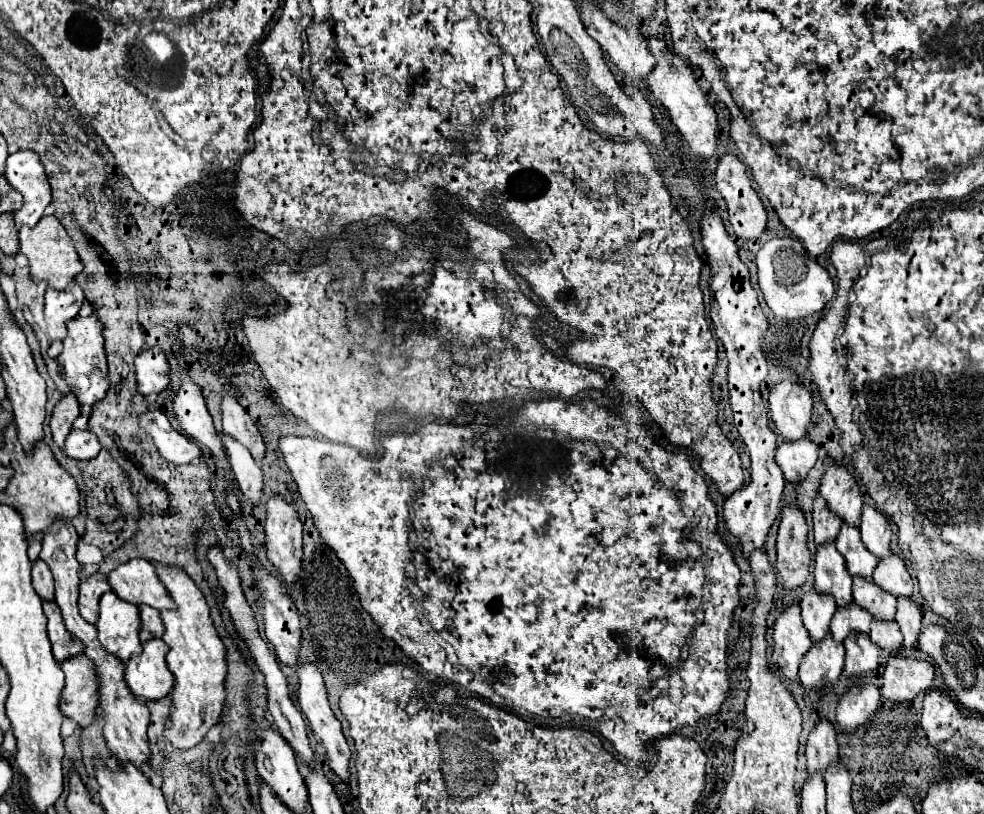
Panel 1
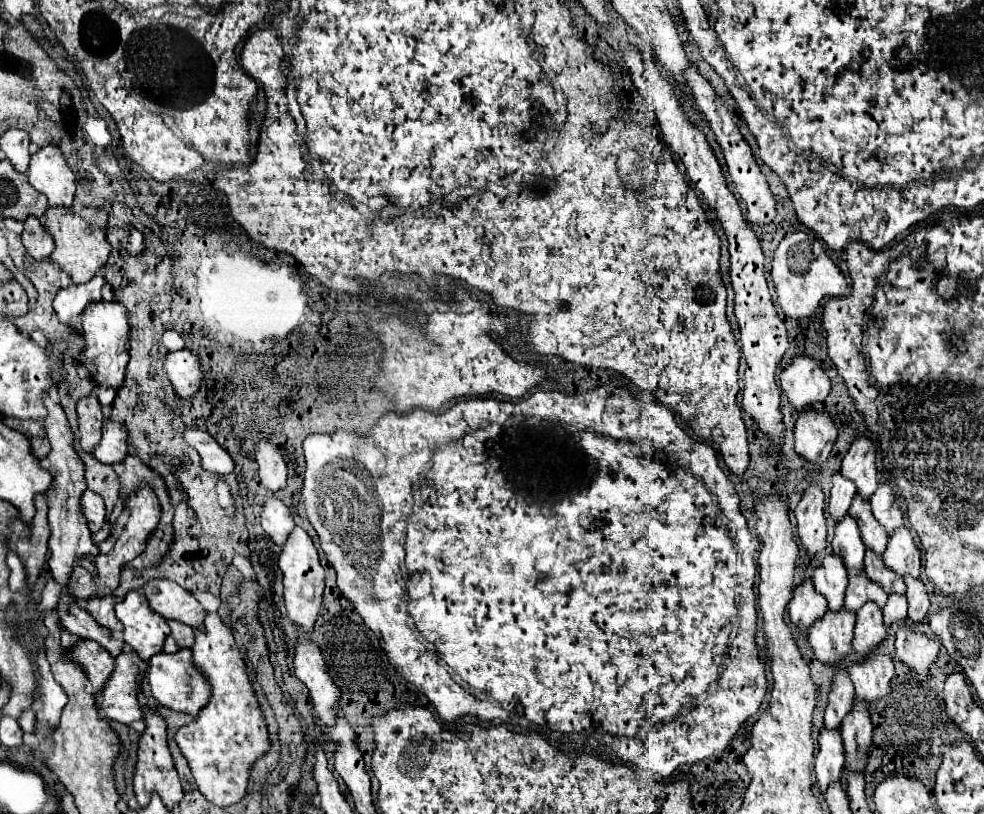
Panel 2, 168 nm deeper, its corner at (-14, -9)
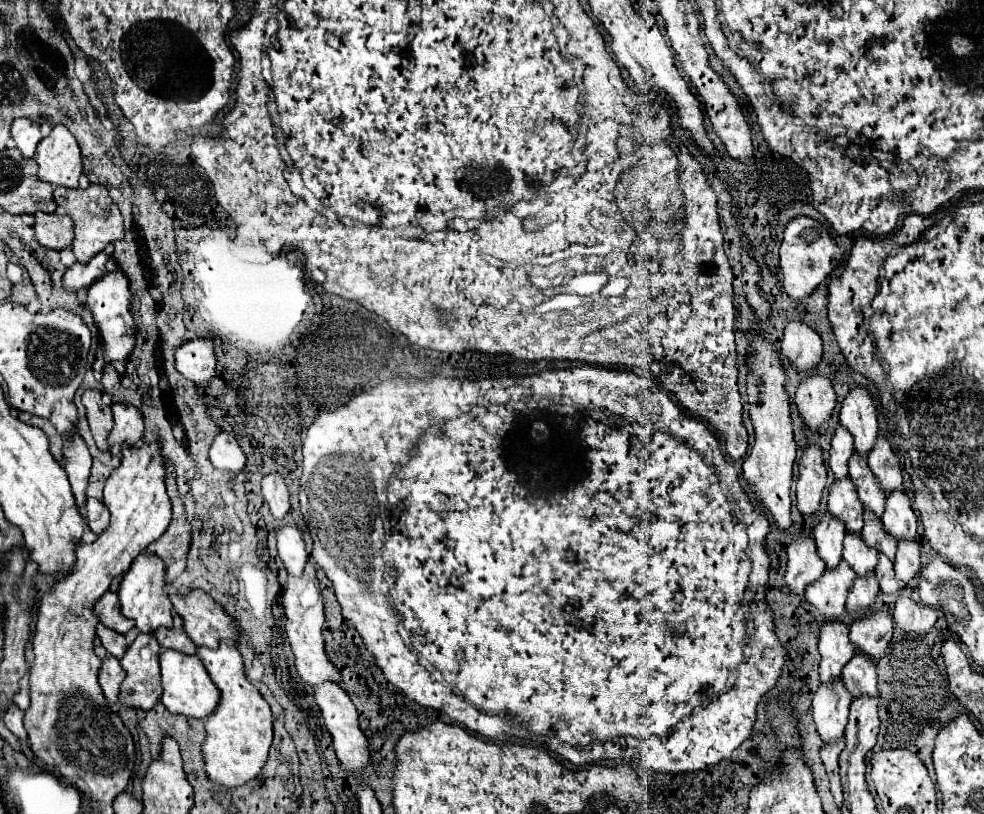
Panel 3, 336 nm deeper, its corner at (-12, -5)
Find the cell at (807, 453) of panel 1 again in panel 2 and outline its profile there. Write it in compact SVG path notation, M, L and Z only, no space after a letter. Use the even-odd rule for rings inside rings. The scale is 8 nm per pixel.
M808 411L796 419L794 441L800 459L812 465L822 465L828 461L830 449L836 441L836 425L828 415Z

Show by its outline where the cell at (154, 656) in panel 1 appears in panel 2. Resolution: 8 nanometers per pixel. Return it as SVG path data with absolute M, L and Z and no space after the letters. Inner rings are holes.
M180 649L172 655L168 653L158 653L156 657L150 659L150 667L148 667L148 683L152 689L152 697L166 709L172 711L182 711L182 713L190 713L196 715L204 705L206 699L210 697L210 685L206 683L206 679L202 677L202 673L192 665L192 651Z

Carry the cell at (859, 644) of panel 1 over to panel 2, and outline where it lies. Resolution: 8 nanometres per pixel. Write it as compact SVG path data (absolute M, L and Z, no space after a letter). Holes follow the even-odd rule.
M866 603L856 613L856 629L854 629L854 651L860 655L870 655L880 649L886 639L886 629L882 623L882 611L876 603Z

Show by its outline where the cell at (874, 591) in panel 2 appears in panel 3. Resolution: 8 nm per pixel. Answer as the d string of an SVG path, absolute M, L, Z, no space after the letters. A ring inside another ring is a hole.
M846 533L844 539L844 551L842 557L852 565L852 569L856 571L856 575L866 575L870 571L874 571L878 559L876 559L876 549L868 547L860 535L856 533Z

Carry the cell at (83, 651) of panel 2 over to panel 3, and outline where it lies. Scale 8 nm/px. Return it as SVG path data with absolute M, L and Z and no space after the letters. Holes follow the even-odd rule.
M106 655L102 661L104 661L104 665L100 669L100 687L102 687L106 699L108 699L110 707L112 707L112 705L120 703L118 695L120 695L120 685L124 681L126 673L124 673L124 669L122 669L122 665L120 665L120 661L116 657Z

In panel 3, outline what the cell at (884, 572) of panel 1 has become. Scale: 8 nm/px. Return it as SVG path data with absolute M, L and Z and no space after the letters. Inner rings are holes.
M902 487L888 493L882 523L884 523L884 529L888 533L892 533L896 539L900 539L900 537L914 539L916 537L916 527L918 527L916 513L910 505L910 497L906 495L906 491Z

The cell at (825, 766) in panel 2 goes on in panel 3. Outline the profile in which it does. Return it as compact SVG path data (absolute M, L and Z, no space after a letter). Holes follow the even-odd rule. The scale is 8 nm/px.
M836 677L832 685L820 683L814 693L812 711L822 741L834 741L844 735L844 725L848 721L848 709L852 699L852 693L844 689L842 677Z

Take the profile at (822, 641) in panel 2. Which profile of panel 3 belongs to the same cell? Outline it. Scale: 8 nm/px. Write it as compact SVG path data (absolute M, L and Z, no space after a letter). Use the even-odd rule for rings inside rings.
M842 559L836 569L826 569L816 585L808 585L804 591L806 601L810 601L826 621L838 621L846 611L846 595L854 577L856 573L852 573Z

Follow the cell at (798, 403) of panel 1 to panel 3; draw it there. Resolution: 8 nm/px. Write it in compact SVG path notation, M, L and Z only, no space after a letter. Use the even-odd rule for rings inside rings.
M788 321L784 327L784 339L780 343L780 353L792 363L800 373L810 373L818 367L822 357L820 335L804 321Z

